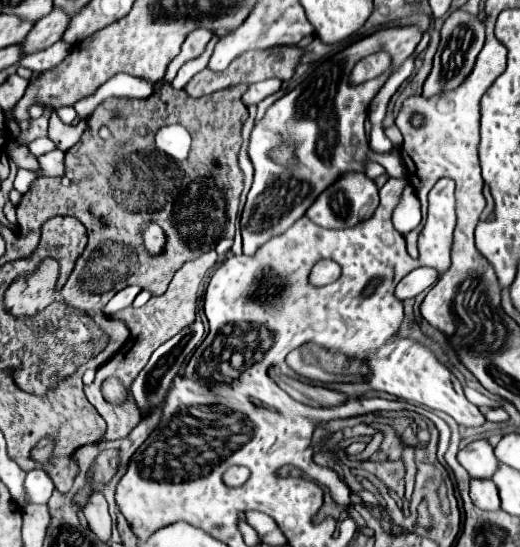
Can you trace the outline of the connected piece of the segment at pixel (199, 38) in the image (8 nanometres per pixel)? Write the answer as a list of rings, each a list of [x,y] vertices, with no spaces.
[[[195,29],[195,31],[191,31],[191,33],[187,35],[183,47],[181,47],[181,53],[175,57],[175,61],[171,61],[171,69],[165,73],[165,81],[171,83],[171,81],[175,79],[175,75],[177,75],[177,71],[179,71],[179,67],[181,67],[185,61],[201,55],[209,39],[211,39],[211,31],[209,31],[209,29]]]

